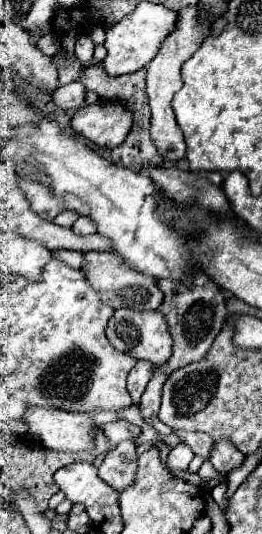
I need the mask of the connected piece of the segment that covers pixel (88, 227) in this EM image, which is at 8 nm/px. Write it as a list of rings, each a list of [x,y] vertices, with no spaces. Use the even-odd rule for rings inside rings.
[[[79,217],[71,229],[73,229],[77,235],[91,235],[91,233],[97,233],[97,223],[93,223],[93,221],[87,219],[87,217]]]

